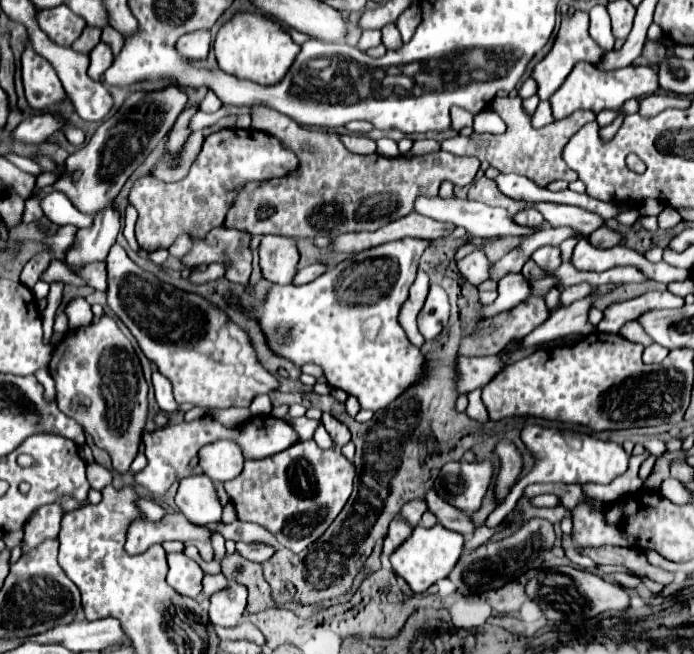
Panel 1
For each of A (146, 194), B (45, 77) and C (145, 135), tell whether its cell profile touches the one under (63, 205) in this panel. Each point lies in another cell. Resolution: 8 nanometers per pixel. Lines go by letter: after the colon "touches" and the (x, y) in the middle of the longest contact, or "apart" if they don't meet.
A: apart
B: apart
C: touches (69, 199)

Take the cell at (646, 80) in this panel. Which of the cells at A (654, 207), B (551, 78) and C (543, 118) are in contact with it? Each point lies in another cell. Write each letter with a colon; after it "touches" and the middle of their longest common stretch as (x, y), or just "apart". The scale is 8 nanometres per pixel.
A: apart
B: touches (569, 74)
C: touches (551, 110)

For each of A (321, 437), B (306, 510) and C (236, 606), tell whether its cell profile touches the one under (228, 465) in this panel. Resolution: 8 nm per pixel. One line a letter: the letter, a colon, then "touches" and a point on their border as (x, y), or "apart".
A: apart
B: touches (238, 475)
C: apart

